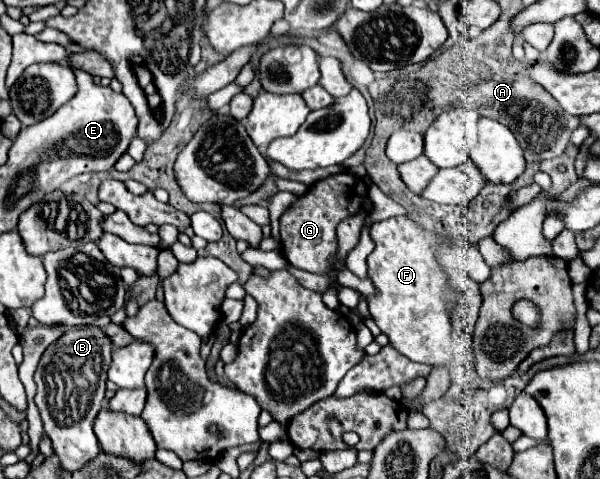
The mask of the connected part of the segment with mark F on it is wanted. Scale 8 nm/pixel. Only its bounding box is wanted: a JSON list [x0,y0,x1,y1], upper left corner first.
[368,216,452,366]

